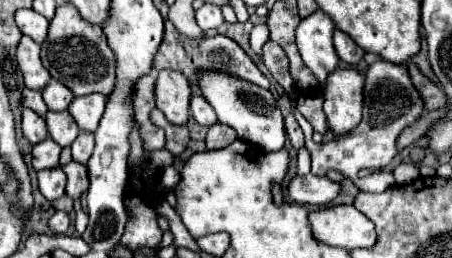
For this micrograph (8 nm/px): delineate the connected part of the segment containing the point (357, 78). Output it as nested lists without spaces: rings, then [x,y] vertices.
[[[335,70],[323,96],[329,130],[337,138],[349,134],[361,122],[361,74],[355,70]]]

